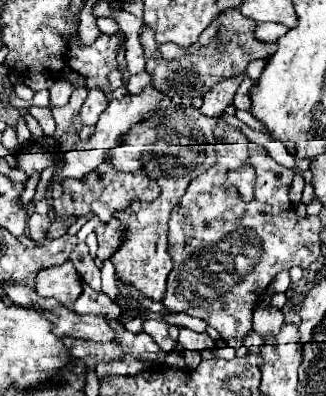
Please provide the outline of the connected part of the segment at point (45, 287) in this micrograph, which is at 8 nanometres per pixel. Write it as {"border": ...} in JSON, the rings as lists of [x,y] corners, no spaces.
{"border":[[[72,261],[40,271],[36,275],[36,293],[40,297],[52,297],[62,305],[72,305],[82,293],[82,279]]]}

